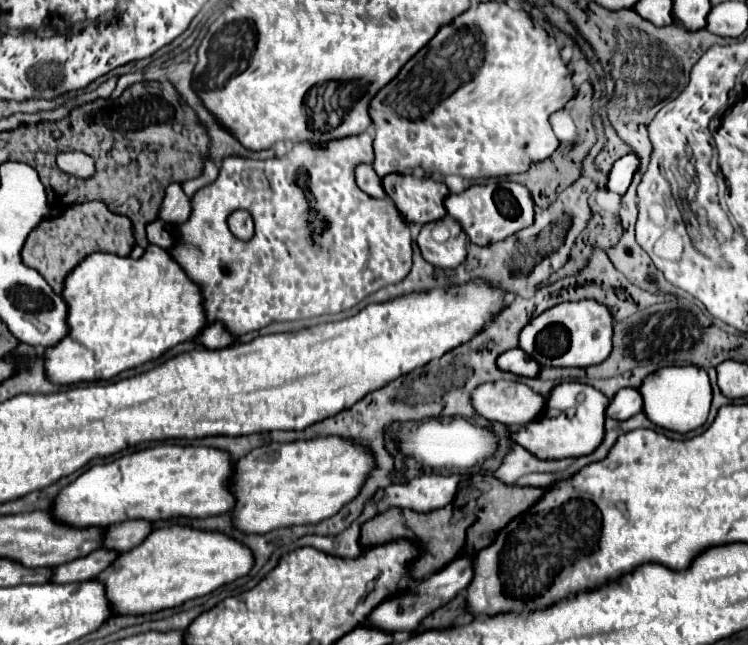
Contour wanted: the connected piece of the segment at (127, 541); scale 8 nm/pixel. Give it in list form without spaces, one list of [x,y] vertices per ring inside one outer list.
[[[127,520],[121,524],[113,524],[109,526],[109,530],[105,530],[101,546],[109,546],[109,550],[117,552],[127,552],[133,546],[139,546],[149,532],[151,524],[145,520]]]

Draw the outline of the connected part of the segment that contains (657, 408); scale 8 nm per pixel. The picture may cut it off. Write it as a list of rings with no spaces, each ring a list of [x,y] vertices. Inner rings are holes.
[[[665,366],[649,374],[637,388],[643,396],[645,416],[659,428],[677,434],[687,434],[701,428],[707,422],[711,406],[711,384],[709,376],[699,366]]]

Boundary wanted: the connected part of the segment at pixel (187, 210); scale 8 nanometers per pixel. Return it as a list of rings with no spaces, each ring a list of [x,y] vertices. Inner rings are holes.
[[[171,184],[167,188],[167,194],[165,194],[165,200],[163,200],[159,218],[163,222],[169,222],[169,224],[183,224],[183,222],[189,220],[189,216],[191,216],[191,202],[189,202],[189,198],[181,190],[181,184]]]

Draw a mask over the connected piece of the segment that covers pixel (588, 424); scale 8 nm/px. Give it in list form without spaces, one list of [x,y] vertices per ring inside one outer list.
[[[563,382],[559,388],[551,390],[545,404],[545,414],[535,418],[533,422],[527,422],[521,430],[511,432],[511,440],[541,460],[563,460],[591,454],[603,440],[607,406],[609,398],[593,386],[579,382]]]

